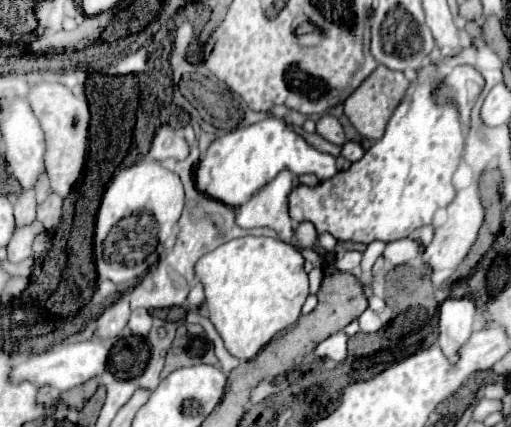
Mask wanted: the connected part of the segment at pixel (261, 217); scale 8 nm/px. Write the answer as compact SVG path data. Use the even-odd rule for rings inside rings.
M284 171L272 183L268 183L260 193L256 193L248 203L234 209L236 225L242 229L270 227L278 233L282 241L292 243L294 223L288 213L288 195L294 187L294 177Z

